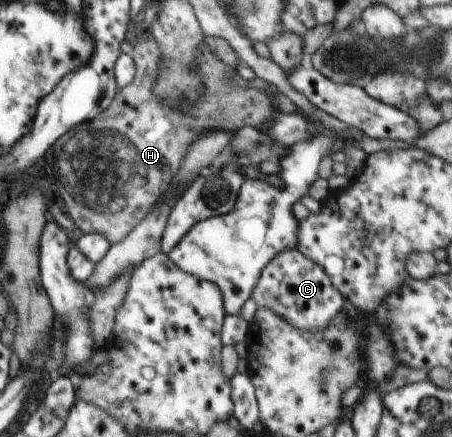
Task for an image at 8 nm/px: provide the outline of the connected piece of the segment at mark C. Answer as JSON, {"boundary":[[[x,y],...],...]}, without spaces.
{"boundary":[[[297,248],[284,250],[268,262],[250,297],[257,303],[257,309],[271,309],[301,330],[325,329],[336,316],[337,310],[343,306],[342,294],[332,285],[329,274]]]}

